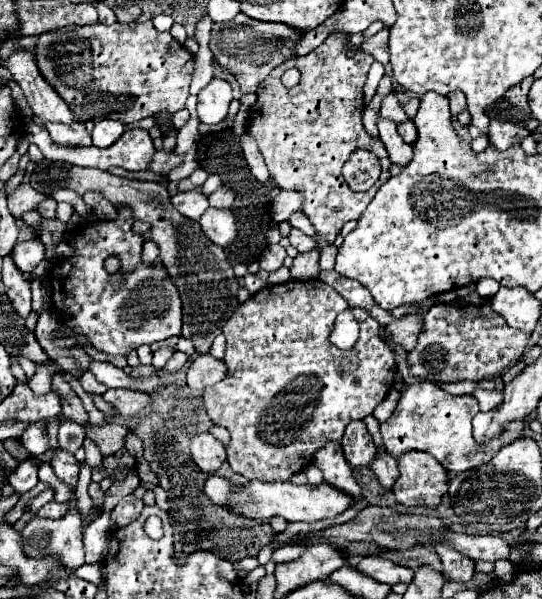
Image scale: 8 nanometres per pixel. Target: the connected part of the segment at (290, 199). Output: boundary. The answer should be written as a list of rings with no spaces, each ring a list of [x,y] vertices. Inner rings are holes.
[[[281,190],[271,202],[273,220],[275,222],[285,222],[295,212],[303,214],[303,194],[295,192],[295,190]]]

